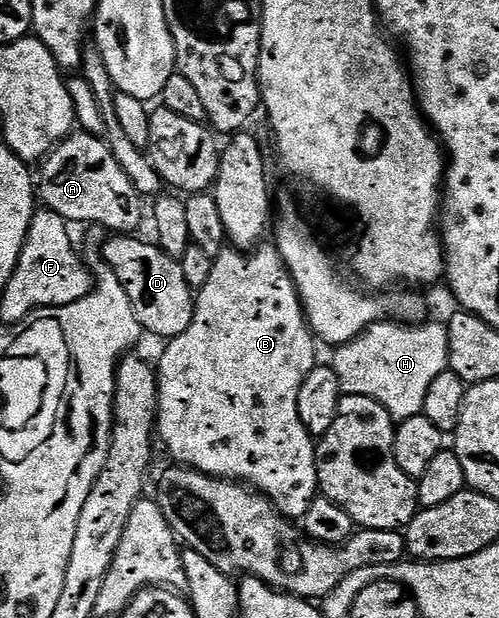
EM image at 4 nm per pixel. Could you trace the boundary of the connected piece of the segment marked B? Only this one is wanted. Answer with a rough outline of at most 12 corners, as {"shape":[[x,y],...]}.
{"shape":[[277,246],[224,249],[156,363],[175,464],[300,521],[316,336]]}

